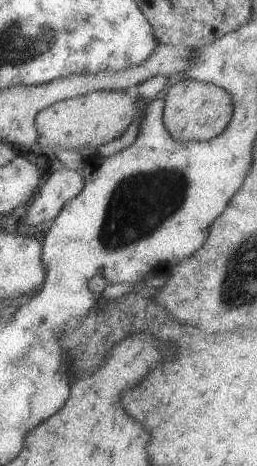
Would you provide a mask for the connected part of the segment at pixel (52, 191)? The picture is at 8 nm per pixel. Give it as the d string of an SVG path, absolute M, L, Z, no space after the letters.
M65 167L52 171L26 207L25 225L35 227L45 221L53 221L63 204L79 193L84 182L82 173L81 170Z

